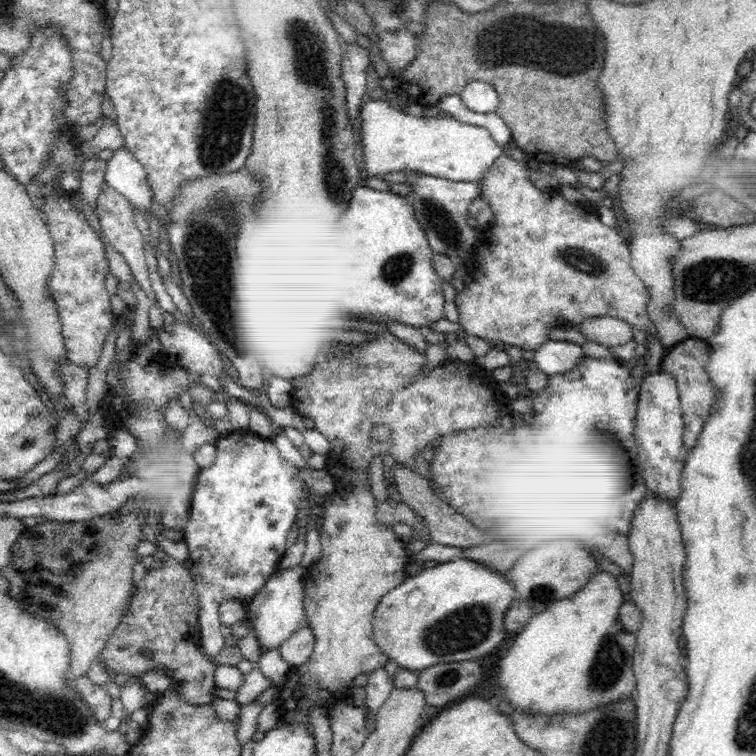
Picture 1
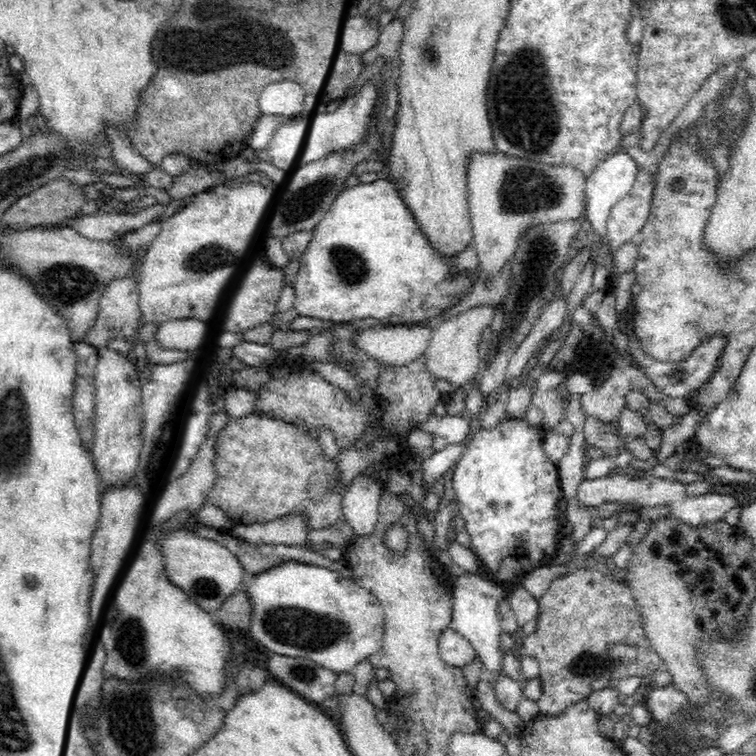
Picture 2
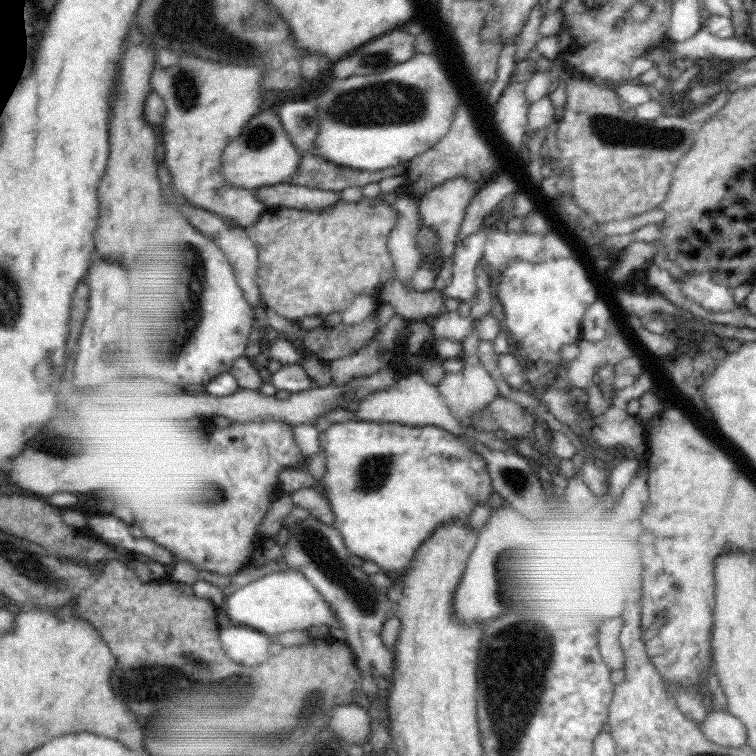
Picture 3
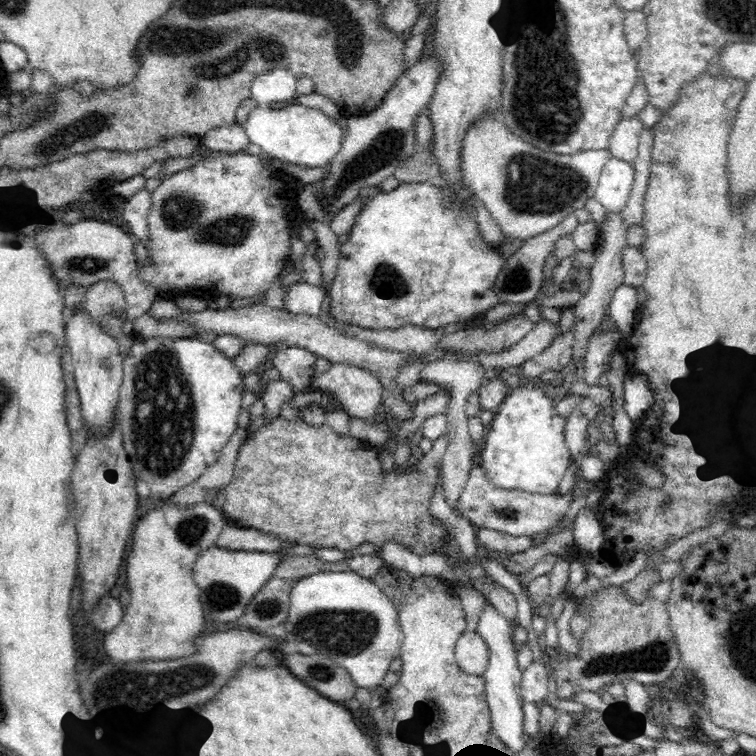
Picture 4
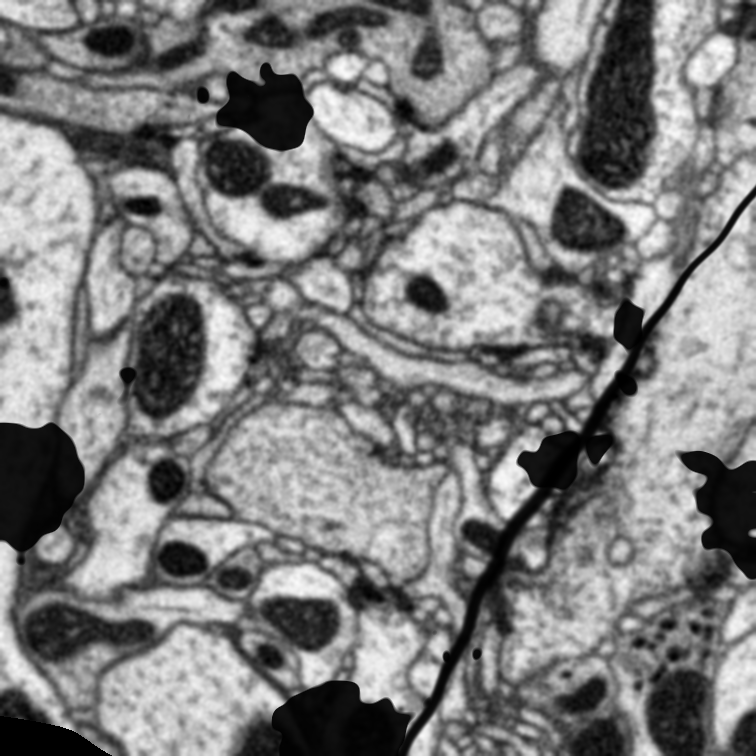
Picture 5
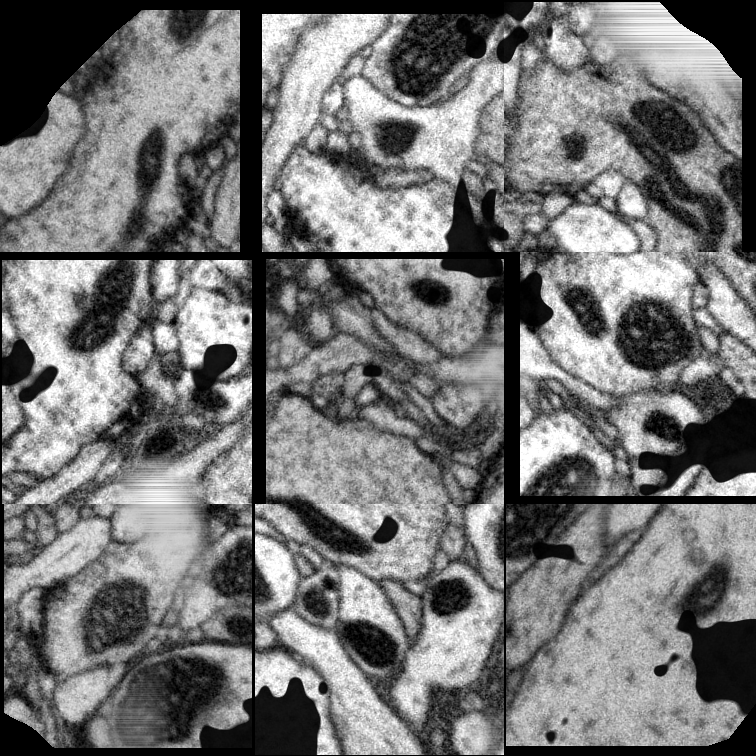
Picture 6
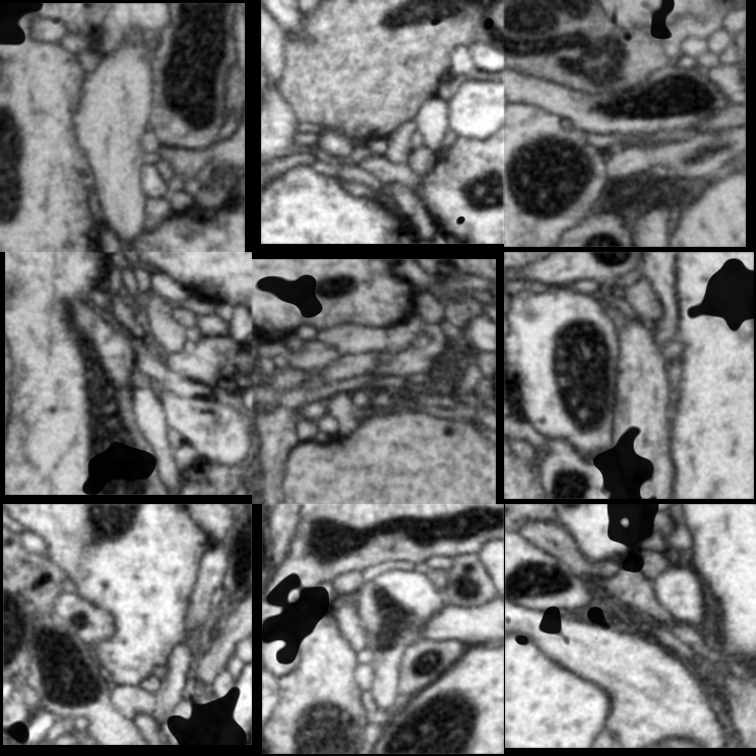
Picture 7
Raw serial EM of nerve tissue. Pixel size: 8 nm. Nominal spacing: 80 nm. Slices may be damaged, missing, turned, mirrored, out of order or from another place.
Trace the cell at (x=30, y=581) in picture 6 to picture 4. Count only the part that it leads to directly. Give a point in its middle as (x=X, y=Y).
(x=502, y=678)

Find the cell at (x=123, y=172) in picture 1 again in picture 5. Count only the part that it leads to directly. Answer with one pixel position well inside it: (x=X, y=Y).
(x=661, y=238)

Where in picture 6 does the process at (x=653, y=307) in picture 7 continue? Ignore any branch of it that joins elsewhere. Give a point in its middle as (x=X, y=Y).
(x=647, y=474)

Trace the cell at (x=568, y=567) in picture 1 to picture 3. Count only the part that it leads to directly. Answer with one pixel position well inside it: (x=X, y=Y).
(x=260, y=156)

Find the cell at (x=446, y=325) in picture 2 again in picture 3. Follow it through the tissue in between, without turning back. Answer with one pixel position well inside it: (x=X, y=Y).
(x=467, y=392)

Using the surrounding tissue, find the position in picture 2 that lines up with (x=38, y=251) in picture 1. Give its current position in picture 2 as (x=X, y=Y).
(x=712, y=249)

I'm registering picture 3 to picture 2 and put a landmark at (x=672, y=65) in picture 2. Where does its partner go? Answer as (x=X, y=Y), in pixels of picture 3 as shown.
(x=648, y=716)

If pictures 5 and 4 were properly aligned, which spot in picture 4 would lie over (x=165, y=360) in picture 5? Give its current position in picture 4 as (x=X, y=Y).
(x=162, y=405)

